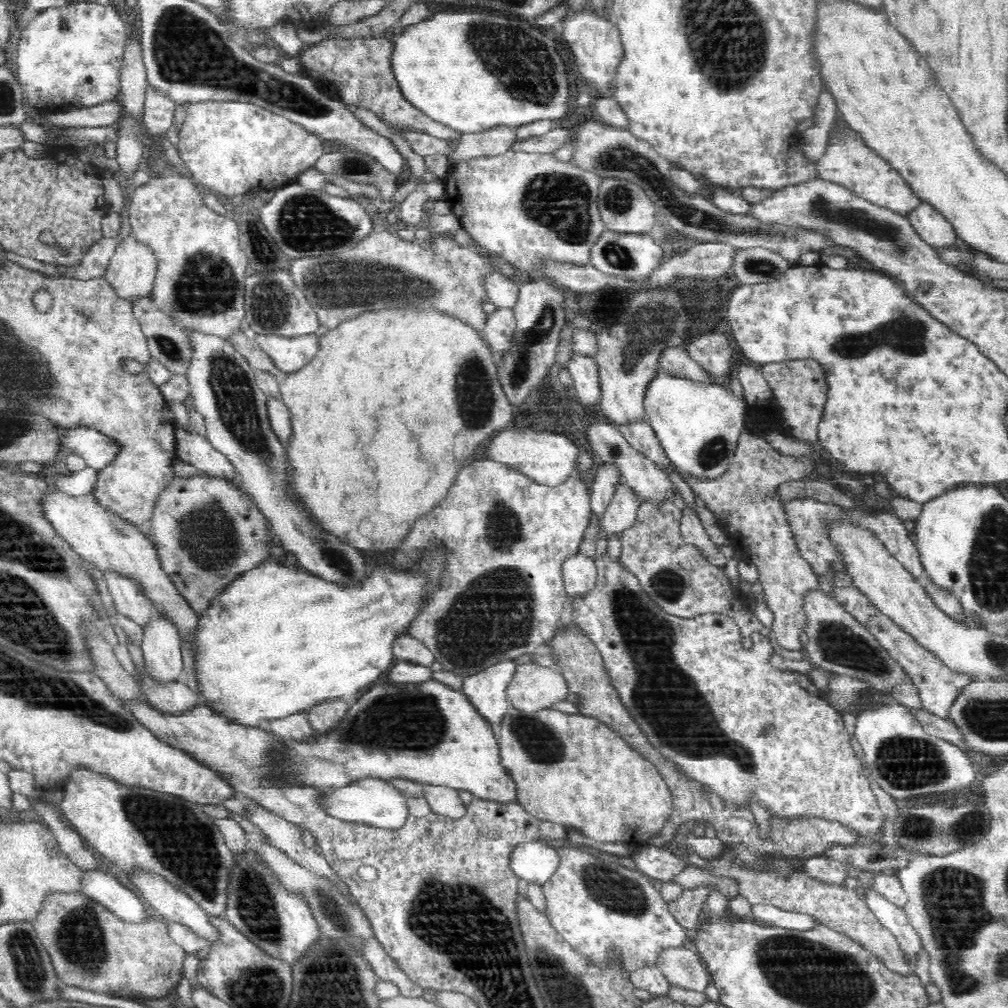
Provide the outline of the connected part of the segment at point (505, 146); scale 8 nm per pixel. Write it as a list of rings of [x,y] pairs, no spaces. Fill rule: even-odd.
[[[506,126],[492,128],[486,132],[474,134],[461,134],[461,138],[456,143],[457,147],[451,151],[449,155],[450,164],[452,160],[470,160],[480,157],[500,156],[513,148],[513,144],[517,141],[517,130]]]

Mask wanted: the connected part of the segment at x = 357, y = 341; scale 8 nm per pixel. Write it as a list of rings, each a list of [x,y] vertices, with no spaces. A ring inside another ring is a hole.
[[[416,310],[368,312],[360,318],[344,322],[340,328],[329,331],[324,337],[319,338],[319,352],[312,362],[300,371],[283,376],[279,388],[280,398],[289,408],[292,428],[290,438],[282,442],[286,464],[290,466],[290,472],[286,470],[286,486],[284,486],[286,497],[296,507],[300,505],[300,510],[308,515],[320,531],[336,536],[336,539],[342,540],[342,543],[348,544],[350,548],[362,552],[362,556],[378,562],[376,567],[387,563],[387,558],[402,542],[402,538],[410,532],[410,526],[416,522],[416,518],[422,518],[428,510],[431,511],[448,496],[459,470],[466,465],[468,456],[472,456],[482,440],[504,429],[504,426],[508,426],[512,420],[512,404],[506,398],[506,393],[500,384],[493,354],[485,341],[480,341],[478,336],[468,326],[450,320],[438,312],[416,312]]]

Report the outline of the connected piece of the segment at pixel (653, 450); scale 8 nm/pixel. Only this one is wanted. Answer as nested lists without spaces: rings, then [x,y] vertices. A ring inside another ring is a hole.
[[[646,418],[642,421],[620,424],[618,429],[639,454],[644,455],[656,465],[663,465],[672,471],[672,465],[668,463],[655,432]]]

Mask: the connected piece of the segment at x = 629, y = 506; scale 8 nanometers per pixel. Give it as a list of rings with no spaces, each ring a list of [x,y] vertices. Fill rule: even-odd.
[[[619,479],[614,486],[612,500],[601,518],[601,528],[608,534],[622,532],[636,522],[640,498],[625,480]]]

